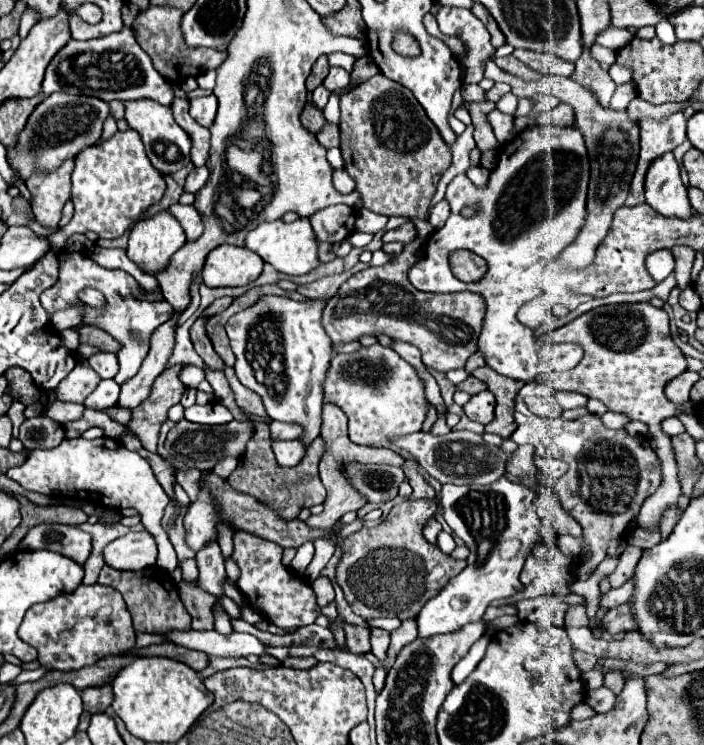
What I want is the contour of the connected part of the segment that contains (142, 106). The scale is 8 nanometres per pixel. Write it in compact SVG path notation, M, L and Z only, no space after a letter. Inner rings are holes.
M132 100L132 102L124 102L126 108L126 122L132 130L136 130L144 142L146 154L152 162L152 166L160 172L160 174L172 174L178 172L180 168L184 168L190 162L190 148L192 148L192 140L186 136L186 132L176 124L172 110L168 106L156 104L154 100Z

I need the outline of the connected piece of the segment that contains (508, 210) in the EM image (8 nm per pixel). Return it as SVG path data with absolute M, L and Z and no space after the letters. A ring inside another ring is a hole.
M558 104L550 112L550 118L554 126L536 124L516 136L512 116L502 114L500 110L492 110L488 114L496 140L504 144L498 152L498 166L490 172L490 180L484 188L474 186L466 174L456 176L448 184L448 202L442 200L430 210L428 222L436 232L428 238L426 256L422 256L420 262L410 270L412 286L422 292L438 294L470 290L482 294L486 302L486 316L478 340L480 352L484 352L486 364L492 370L522 382L532 382L534 376L542 372L572 370L582 360L584 350L578 344L540 346L536 342L536 334L514 320L518 308L538 298L548 308L544 318L544 322L548 322L550 318L564 318L570 311L591 299L590 296L572 292L568 287L570 273L582 268L568 268L558 264L560 252L572 244L572 240L576 240L586 220L590 162L584 138L580 130L574 128L572 106ZM468 204L476 204L480 214L472 218L460 216L460 210ZM458 248L466 248L488 262L488 272L480 282L464 284L452 274L448 258Z

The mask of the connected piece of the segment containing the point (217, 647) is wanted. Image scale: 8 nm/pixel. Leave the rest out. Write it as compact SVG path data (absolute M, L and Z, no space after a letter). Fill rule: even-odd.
M188 630L188 632L166 632L168 642L176 642L178 646L192 648L204 652L208 656L250 656L250 654L264 654L266 646L254 638L252 634L232 632L230 636L222 636L214 630Z

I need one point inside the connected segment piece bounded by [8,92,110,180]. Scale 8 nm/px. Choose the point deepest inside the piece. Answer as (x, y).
(61, 127)

